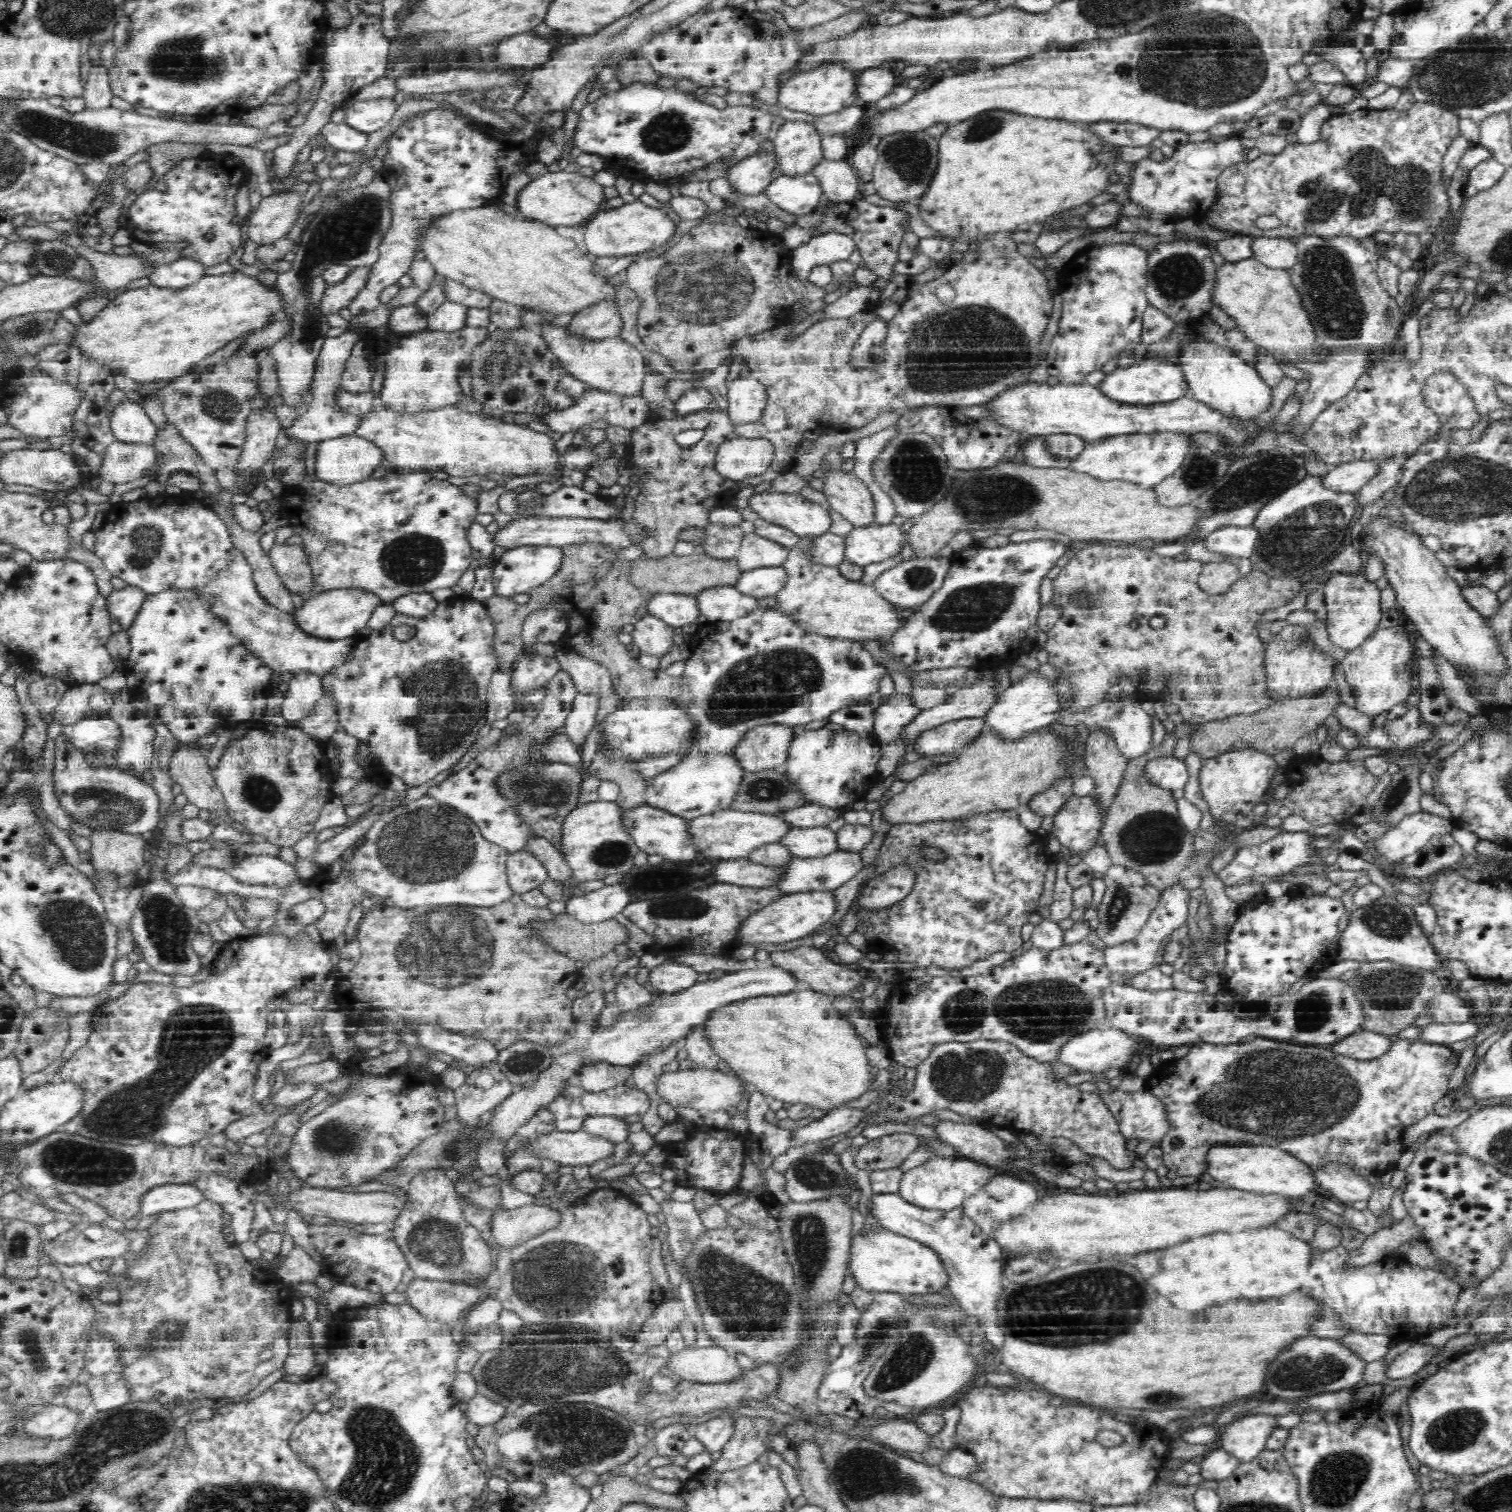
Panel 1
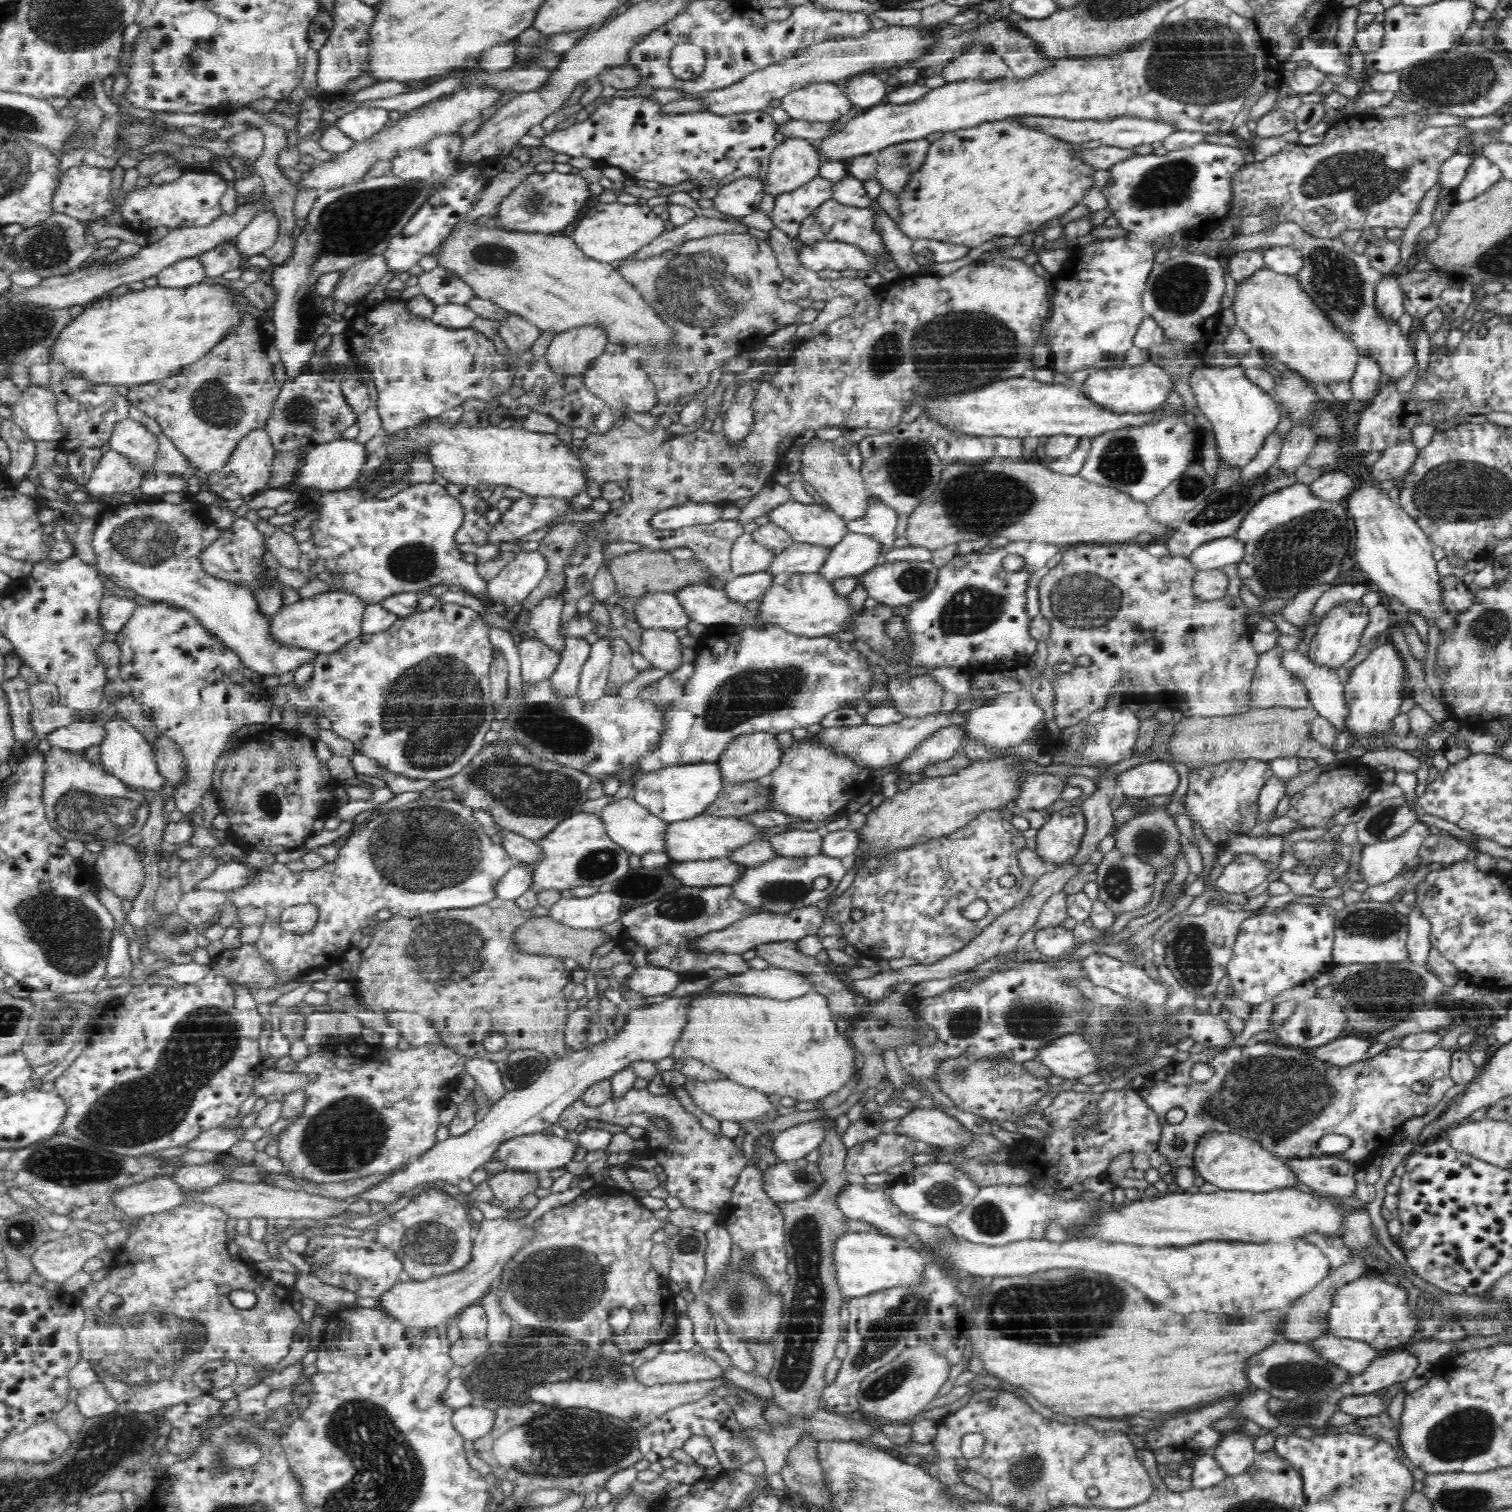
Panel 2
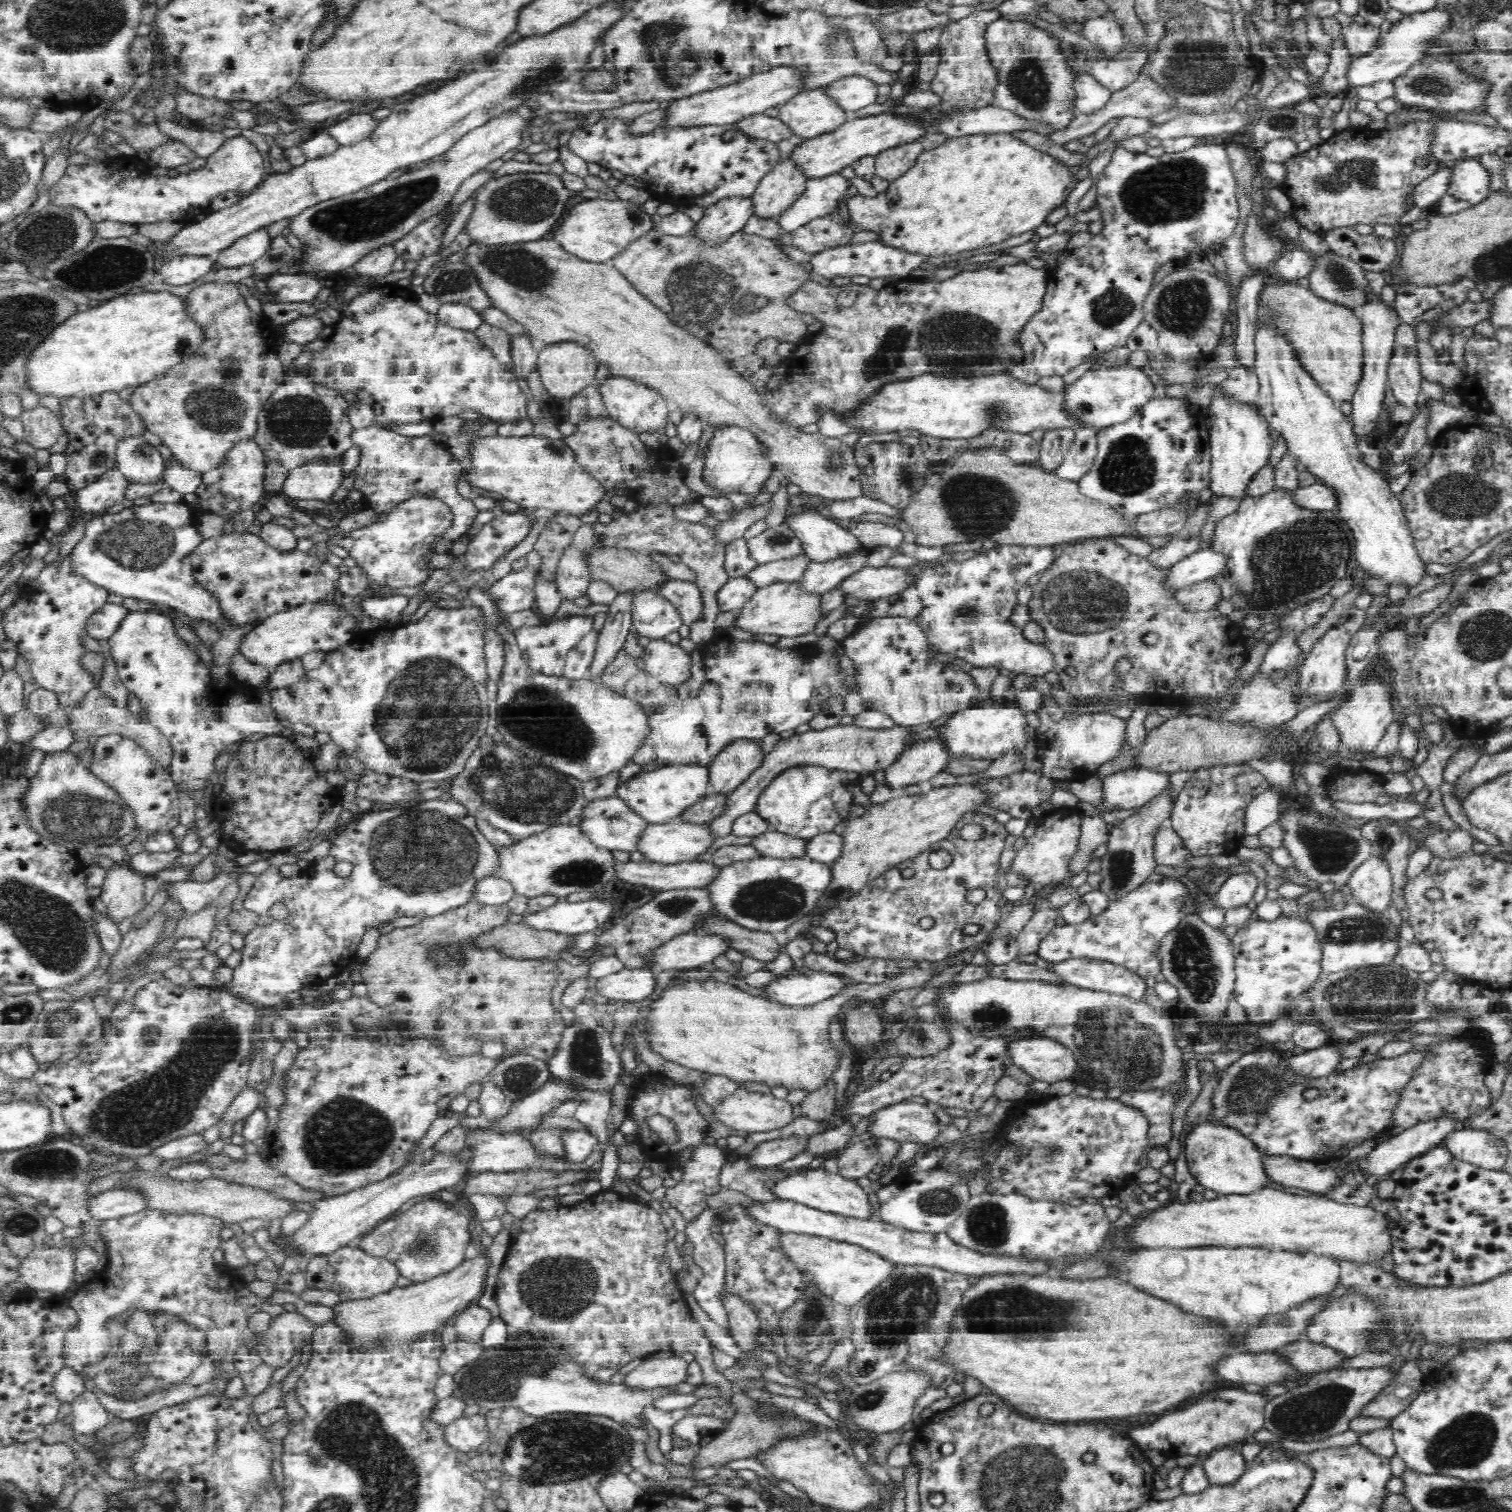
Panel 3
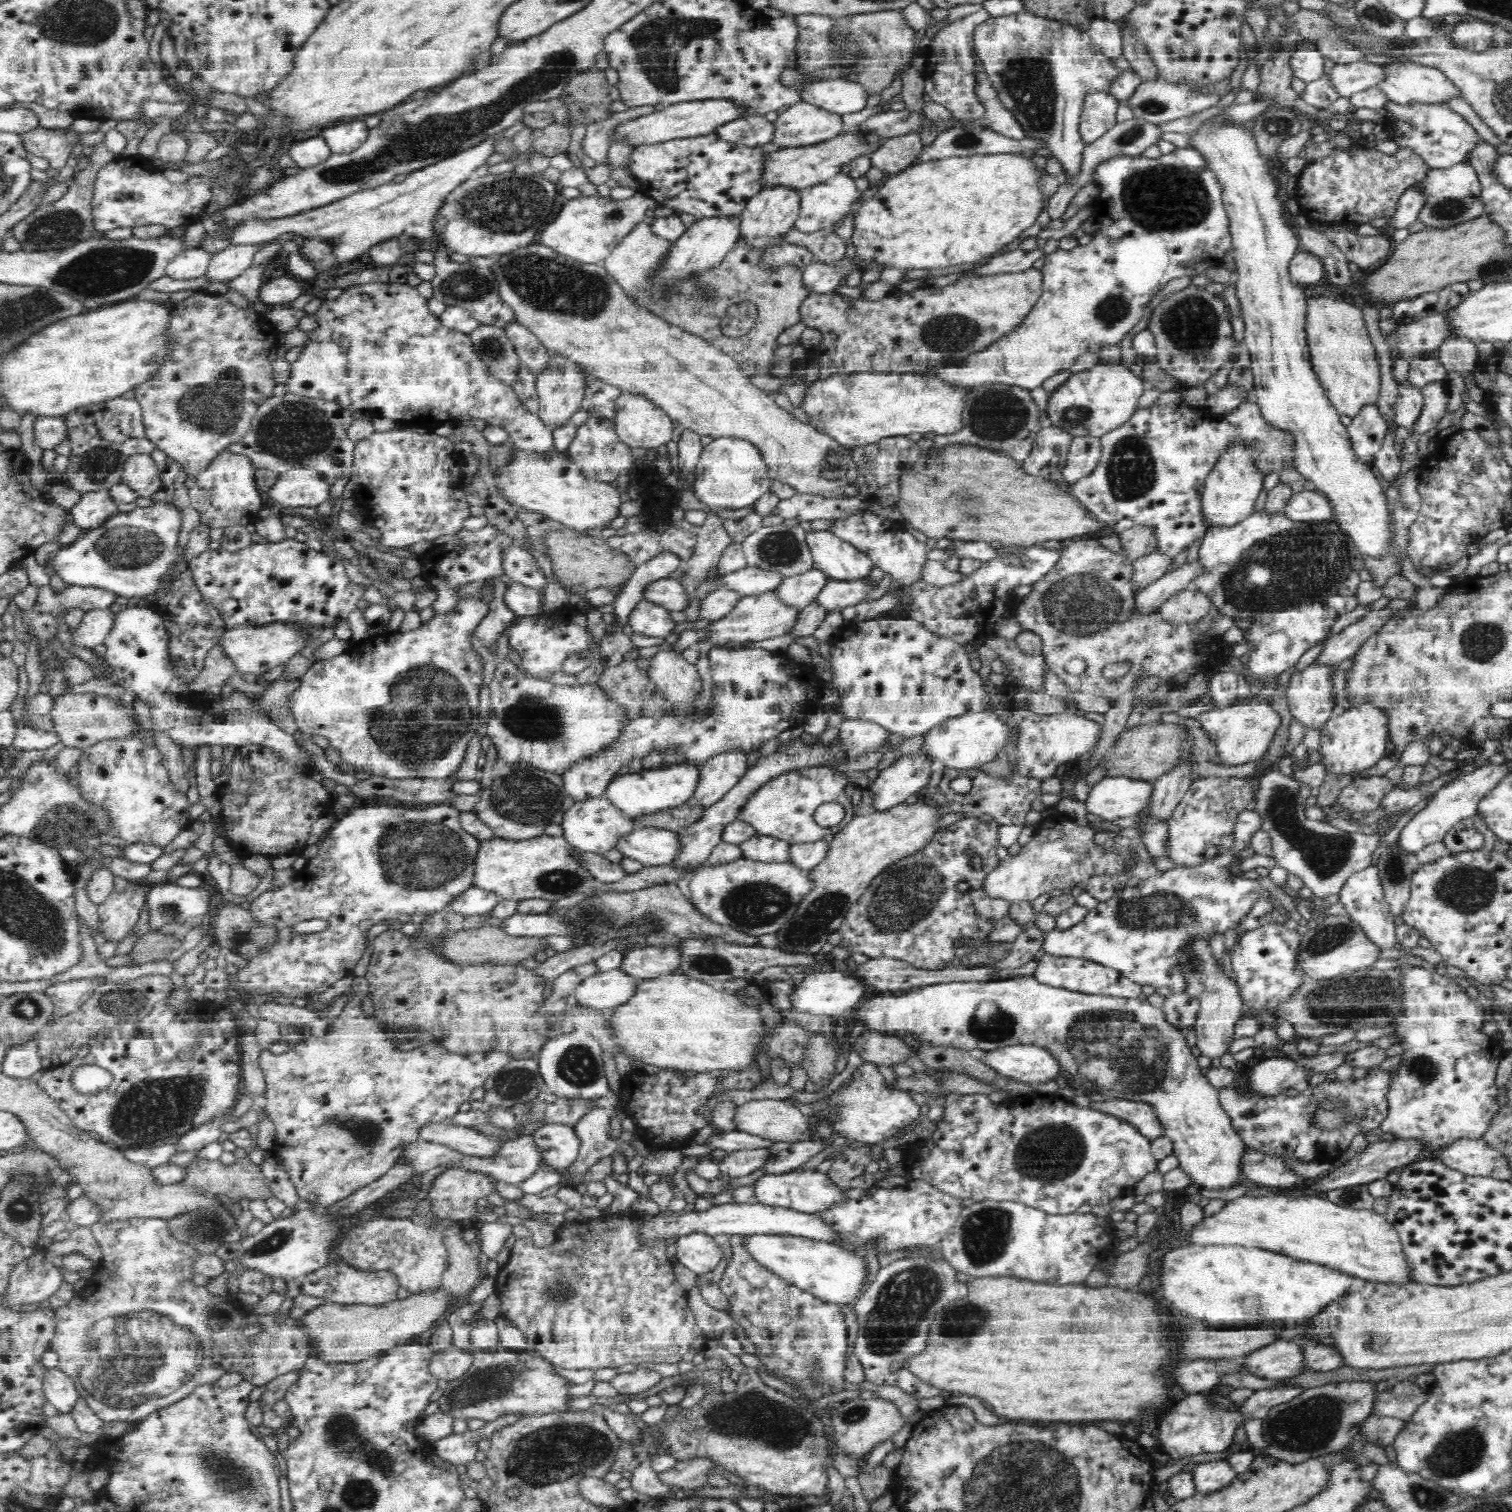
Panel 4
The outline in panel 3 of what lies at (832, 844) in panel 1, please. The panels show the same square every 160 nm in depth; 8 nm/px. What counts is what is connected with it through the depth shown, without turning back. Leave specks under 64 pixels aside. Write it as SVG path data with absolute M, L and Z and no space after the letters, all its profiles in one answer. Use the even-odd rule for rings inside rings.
M772 829L757 836L752 844L761 852L762 856L789 859L803 857L809 847L809 839Z

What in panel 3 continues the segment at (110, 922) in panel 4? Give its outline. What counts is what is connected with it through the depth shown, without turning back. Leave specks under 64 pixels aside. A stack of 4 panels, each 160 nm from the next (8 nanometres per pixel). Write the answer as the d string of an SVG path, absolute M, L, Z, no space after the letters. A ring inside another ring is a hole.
M128 856L114 862L105 874L100 897L113 922L131 917L144 908L144 882L147 876L132 869Z

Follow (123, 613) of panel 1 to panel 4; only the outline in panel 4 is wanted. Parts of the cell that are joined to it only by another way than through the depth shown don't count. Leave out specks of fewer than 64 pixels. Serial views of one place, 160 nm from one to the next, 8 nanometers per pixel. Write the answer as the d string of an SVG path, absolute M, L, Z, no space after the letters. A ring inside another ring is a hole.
M111 607L85 612L83 623L72 633L73 641L87 649L103 644L114 626L116 617L117 614Z

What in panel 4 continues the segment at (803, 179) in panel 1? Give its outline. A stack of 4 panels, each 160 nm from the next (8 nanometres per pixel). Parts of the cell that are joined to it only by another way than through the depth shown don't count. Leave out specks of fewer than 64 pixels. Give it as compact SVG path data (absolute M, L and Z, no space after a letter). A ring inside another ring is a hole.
M844 173L837 174L826 182L814 184L799 189L801 204L799 214L794 220L793 227L803 233L811 233L820 229L832 228L834 224L850 213L850 204L860 198L860 191L856 188L854 179Z

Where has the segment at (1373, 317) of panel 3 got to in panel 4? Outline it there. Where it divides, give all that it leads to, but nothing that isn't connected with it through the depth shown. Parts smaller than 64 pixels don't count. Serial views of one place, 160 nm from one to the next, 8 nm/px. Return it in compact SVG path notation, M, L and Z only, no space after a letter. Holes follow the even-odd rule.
M1377 401L1368 402L1351 417L1347 431L1353 441L1353 449L1362 460L1372 463L1375 454L1382 446L1386 428L1387 422L1380 412Z

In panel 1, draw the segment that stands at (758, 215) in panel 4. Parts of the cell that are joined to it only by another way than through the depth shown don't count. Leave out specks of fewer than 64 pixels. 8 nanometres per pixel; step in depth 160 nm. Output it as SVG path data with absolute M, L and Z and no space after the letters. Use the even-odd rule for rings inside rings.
M786 120L782 122L776 135L772 138L773 150L779 156L779 170L786 174L810 173L812 166L820 158L823 158L822 137L823 135L813 122L804 122L802 120Z

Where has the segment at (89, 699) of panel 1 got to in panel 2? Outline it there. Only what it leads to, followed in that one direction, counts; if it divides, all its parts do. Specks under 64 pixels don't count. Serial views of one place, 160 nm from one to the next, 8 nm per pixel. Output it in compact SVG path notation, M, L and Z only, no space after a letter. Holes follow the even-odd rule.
M60 702L45 709L34 708L31 712L31 721L38 733L38 740L46 738L58 728L80 721L83 709L86 708L72 708L70 705Z

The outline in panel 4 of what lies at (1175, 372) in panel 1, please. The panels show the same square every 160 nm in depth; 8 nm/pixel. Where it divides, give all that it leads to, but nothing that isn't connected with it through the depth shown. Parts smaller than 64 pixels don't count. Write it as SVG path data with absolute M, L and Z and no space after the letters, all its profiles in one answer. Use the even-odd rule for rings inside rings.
M1100 362L1084 372L1070 375L1065 384L1050 394L1047 423L1058 426L1075 437L1086 433L1100 437L1124 424L1137 411L1146 386L1146 381L1136 376L1130 368L1122 366L1121 362Z

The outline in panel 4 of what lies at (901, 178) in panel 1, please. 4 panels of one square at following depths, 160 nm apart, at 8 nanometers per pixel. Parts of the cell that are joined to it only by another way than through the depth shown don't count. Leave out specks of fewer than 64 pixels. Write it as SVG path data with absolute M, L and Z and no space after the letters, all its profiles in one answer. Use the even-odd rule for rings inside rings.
M918 134L892 137L870 153L871 165L886 176L894 176L916 164L922 151L923 144Z

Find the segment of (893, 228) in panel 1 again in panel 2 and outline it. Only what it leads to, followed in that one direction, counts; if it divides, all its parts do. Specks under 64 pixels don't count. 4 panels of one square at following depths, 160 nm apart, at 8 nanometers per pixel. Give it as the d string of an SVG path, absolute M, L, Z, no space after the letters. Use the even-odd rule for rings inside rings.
M830 198L822 202L808 218L802 221L799 237L804 245L820 240L841 240L856 245L869 260L871 268L868 270L878 272L886 283L898 283L903 280L904 275L898 268L898 264L892 259L893 256L888 250L886 242L882 239L882 232L876 226L878 226L878 214L874 212L874 208L871 208L870 205L866 208L846 206Z

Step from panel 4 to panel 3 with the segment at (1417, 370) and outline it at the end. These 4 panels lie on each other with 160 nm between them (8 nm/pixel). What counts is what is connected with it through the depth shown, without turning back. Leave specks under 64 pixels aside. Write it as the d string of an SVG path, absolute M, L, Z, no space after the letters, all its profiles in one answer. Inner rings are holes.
M1416 341L1419 361L1421 362L1421 375L1430 382L1444 382L1449 388L1454 388L1458 382L1458 367L1452 366L1452 363L1439 363L1436 361L1438 352L1433 349L1429 341Z

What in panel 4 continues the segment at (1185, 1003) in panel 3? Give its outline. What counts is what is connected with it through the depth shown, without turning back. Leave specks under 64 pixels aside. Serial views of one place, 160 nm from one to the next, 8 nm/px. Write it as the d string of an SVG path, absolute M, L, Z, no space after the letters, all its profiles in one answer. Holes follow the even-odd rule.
M1192 934L1192 936L1184 938L1174 955L1176 955L1176 969L1184 977L1182 992L1198 1000L1199 1010L1196 1024L1192 1028L1196 1032L1197 1047L1202 1056L1208 1056L1211 1059L1220 1057L1229 1050L1231 1042L1234 1040L1235 1023L1244 1010L1238 983L1226 974L1224 964L1220 964L1218 958L1212 956L1208 936Z

